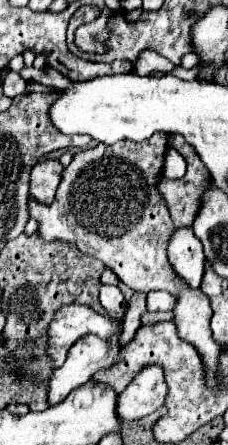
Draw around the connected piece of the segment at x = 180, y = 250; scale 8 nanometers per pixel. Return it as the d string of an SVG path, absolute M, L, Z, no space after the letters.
M179 228L173 232L169 240L169 260L173 270L185 278L189 286L199 288L205 272L205 254L193 228Z

